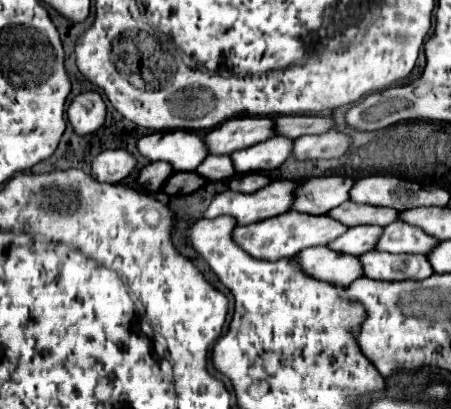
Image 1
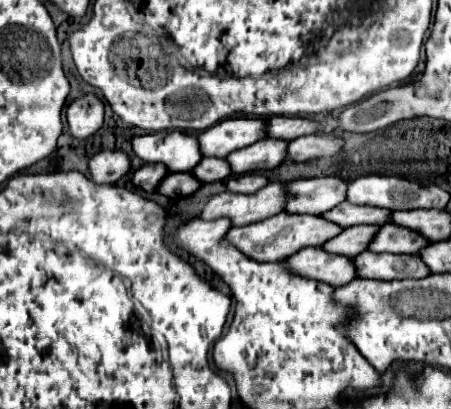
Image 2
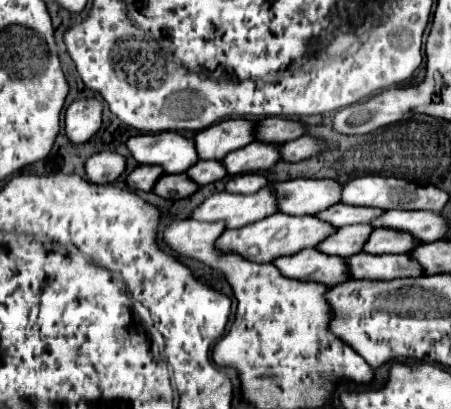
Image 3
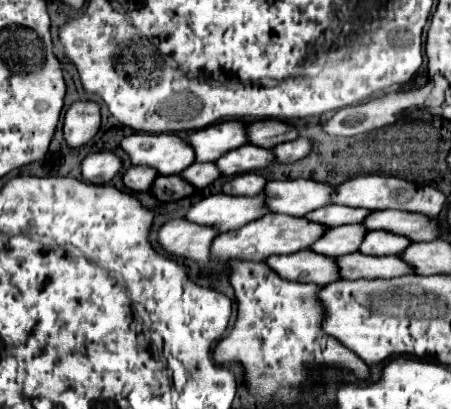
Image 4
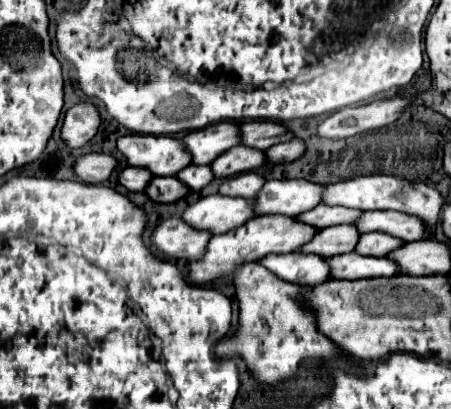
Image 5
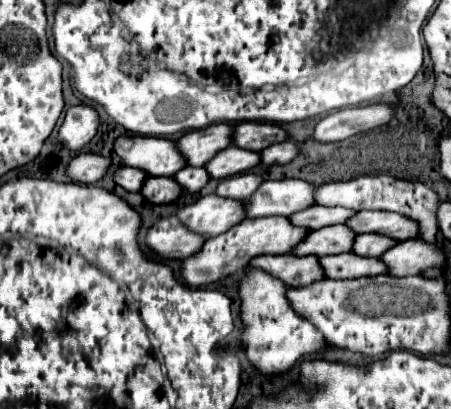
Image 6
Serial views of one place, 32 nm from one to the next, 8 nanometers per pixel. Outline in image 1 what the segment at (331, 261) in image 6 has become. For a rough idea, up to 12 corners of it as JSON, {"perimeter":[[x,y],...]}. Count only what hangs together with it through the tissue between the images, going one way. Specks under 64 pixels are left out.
{"perimeter":[[366,252],[366,278],[424,280],[432,276],[422,254]]}

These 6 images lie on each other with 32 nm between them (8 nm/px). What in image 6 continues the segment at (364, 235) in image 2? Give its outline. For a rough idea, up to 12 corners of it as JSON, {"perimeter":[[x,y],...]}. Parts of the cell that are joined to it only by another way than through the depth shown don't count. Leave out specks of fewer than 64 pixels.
{"perimeter":[[342,224],[308,232],[292,256],[348,252],[356,234]]}

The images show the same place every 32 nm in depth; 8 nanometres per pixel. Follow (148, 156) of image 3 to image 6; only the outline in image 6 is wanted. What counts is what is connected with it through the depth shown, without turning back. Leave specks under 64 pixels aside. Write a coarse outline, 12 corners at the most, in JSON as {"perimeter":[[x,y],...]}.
{"perimeter":[[120,136],[122,164],[148,176],[174,176],[182,166],[166,138]]}

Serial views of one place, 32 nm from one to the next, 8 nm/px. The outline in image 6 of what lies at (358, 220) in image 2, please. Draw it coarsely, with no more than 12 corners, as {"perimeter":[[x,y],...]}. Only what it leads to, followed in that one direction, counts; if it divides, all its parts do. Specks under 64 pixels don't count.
{"perimeter":[[310,206],[288,216],[302,228],[342,224],[348,208]]}

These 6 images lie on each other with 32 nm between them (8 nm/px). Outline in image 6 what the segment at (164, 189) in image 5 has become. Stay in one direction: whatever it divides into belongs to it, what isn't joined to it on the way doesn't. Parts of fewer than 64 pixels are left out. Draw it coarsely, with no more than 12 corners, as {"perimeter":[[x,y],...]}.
{"perimeter":[[172,178],[144,180],[140,194],[150,204],[174,202],[182,190]]}

